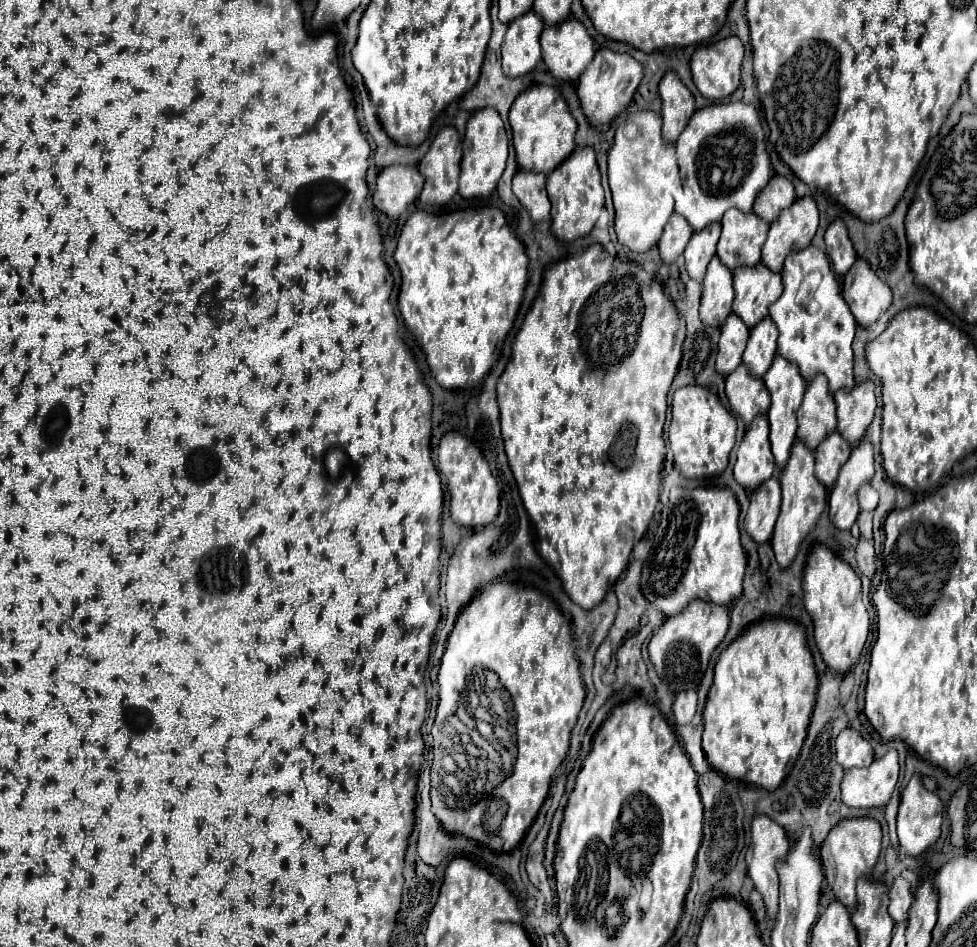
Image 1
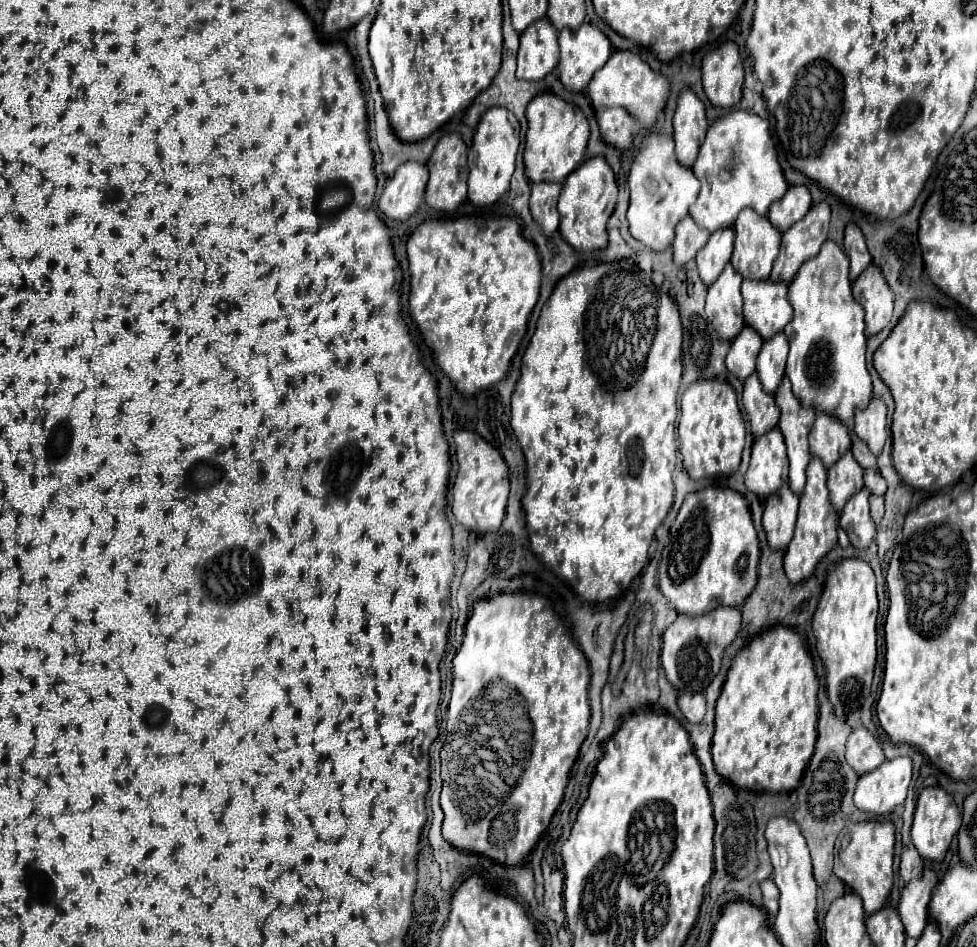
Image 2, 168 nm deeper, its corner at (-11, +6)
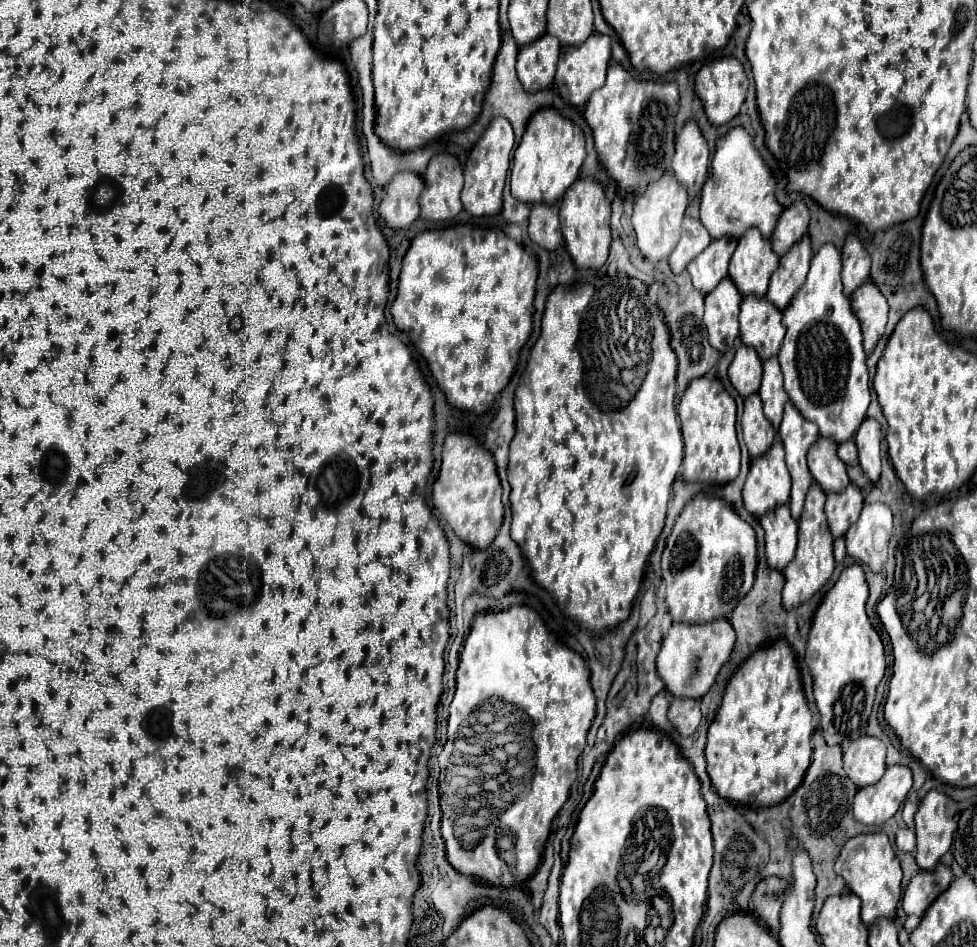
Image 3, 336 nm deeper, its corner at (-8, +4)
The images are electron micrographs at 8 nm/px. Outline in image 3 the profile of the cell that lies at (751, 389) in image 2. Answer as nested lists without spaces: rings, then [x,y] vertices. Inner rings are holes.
[[[753,394],[745,400],[741,430],[743,430],[743,438],[745,438],[745,444],[749,448],[751,458],[763,456],[771,448],[771,444],[775,442],[777,430],[765,418],[763,404],[761,404],[761,398],[757,394]]]

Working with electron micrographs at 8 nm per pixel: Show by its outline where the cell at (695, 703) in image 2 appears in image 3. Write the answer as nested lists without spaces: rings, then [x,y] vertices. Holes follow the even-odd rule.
[[[673,698],[671,706],[669,706],[667,720],[677,728],[677,732],[681,736],[691,736],[701,722],[699,702],[687,700],[687,698]]]

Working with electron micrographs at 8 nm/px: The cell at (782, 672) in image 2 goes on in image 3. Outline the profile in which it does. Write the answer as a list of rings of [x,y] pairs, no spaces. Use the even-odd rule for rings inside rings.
[[[779,640],[779,644],[751,654],[731,676],[723,702],[707,734],[707,772],[717,794],[729,802],[749,808],[767,808],[791,796],[791,792],[795,792],[795,788],[803,782],[803,776],[811,764],[811,736],[815,732],[811,720],[813,718],[803,694],[799,668],[787,642]]]

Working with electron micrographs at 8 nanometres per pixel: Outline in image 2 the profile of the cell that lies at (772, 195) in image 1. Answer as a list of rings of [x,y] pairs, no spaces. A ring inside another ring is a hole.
[[[804,184],[790,186],[782,198],[772,202],[768,218],[782,232],[790,228],[794,222],[802,220],[810,210],[810,206],[812,206],[812,198],[808,188]]]

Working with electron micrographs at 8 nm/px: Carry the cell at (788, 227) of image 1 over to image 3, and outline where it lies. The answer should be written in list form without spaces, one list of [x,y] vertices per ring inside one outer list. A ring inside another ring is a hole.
[[[805,236],[799,244],[795,244],[783,258],[779,268],[773,272],[767,300],[775,304],[779,310],[785,310],[795,294],[799,292],[801,284],[805,282],[805,276],[809,272],[809,260],[811,260],[811,244],[809,236]]]

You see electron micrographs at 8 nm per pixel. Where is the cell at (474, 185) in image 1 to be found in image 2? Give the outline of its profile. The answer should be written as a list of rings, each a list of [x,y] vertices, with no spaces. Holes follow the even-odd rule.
[[[496,106],[484,112],[474,134],[474,144],[468,152],[468,166],[470,166],[468,200],[474,206],[490,206],[496,200],[500,200],[508,190],[510,178],[516,168],[516,152],[520,146],[518,132],[520,132],[520,124],[510,110]]]

